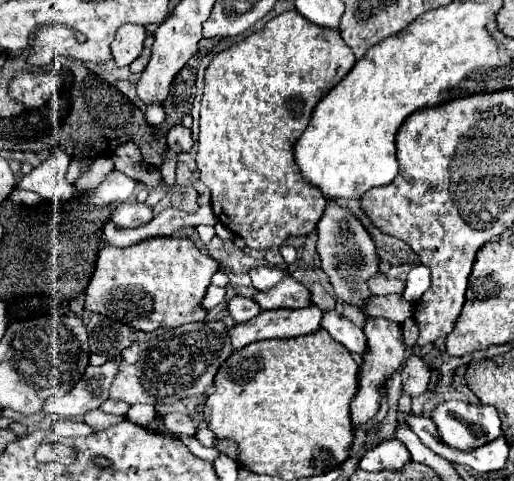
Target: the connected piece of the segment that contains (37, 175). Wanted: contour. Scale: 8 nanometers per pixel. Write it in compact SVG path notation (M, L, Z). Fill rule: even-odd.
M54 146L48 160L34 168L30 174L22 176L18 182L18 190L30 190L38 196L52 202L66 202L74 196L74 186L68 184L66 172L70 166L70 156L66 156L62 146Z

